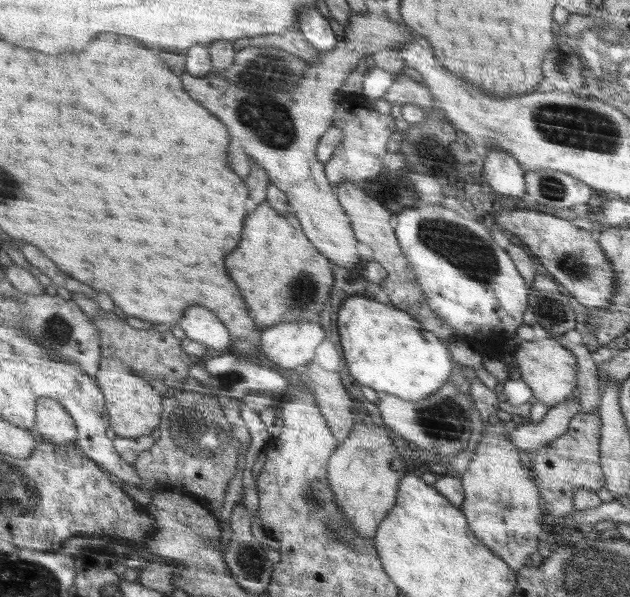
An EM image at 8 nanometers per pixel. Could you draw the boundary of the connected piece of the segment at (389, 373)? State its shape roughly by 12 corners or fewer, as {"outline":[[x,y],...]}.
{"outline":[[353,295],[337,315],[349,373],[419,401],[451,375],[444,340]]}

